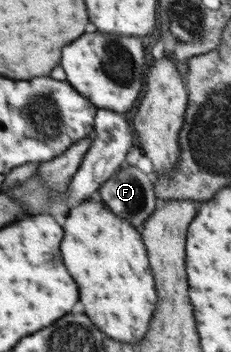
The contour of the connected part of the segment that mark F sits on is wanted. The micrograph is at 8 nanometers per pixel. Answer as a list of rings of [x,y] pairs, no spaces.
[[[123,163],[112,175],[98,188],[100,200],[117,216],[139,225],[154,210],[153,173],[145,174],[136,166]]]

